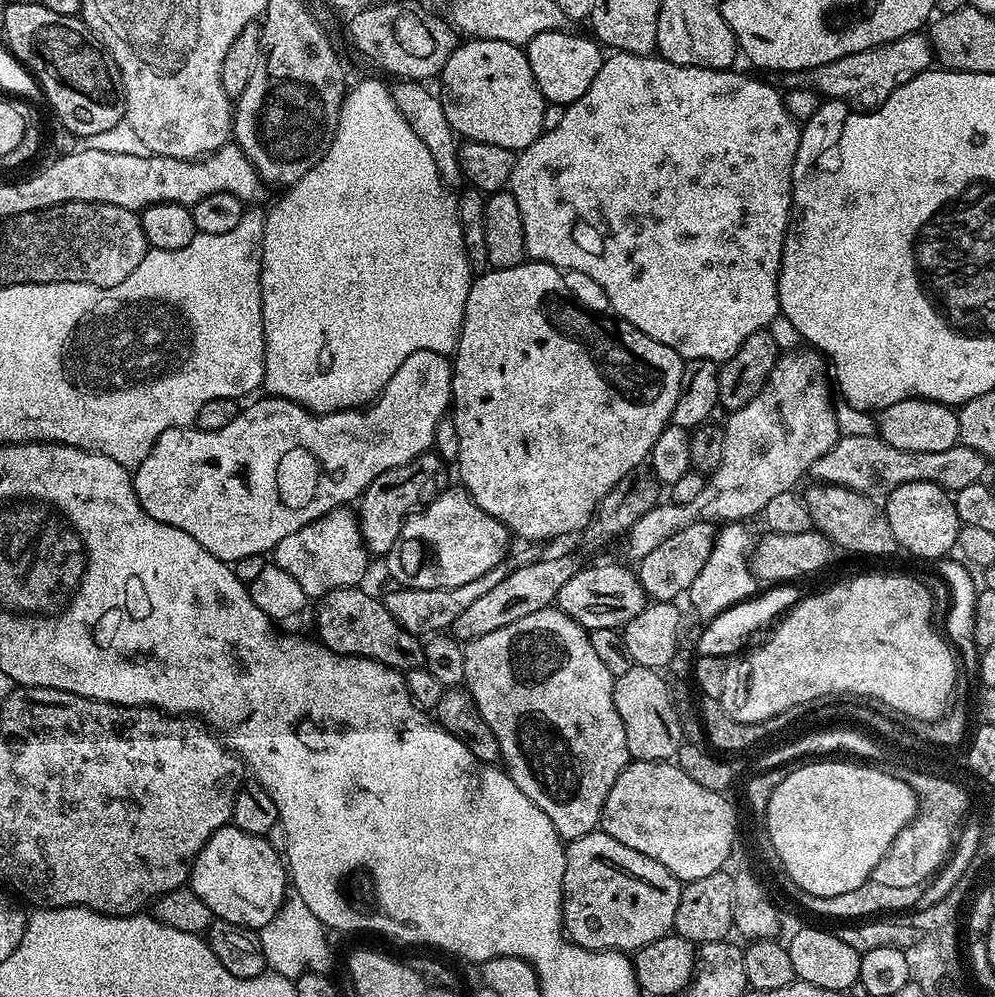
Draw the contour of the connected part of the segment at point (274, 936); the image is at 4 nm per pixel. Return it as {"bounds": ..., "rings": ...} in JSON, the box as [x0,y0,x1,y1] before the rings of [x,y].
{"bounds":[259,891,332,980],"rings":[[[291,891],[285,897],[282,907],[267,926],[259,929],[260,945],[265,965],[276,975],[295,980],[306,973],[327,975],[332,966],[332,950],[326,938],[324,924],[318,922],[306,907],[306,902]]]}

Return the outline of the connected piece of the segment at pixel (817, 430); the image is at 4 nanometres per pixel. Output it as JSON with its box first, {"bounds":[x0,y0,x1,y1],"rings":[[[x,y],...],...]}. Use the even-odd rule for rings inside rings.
{"bounds":[622,351,841,562],"rings":[[[785,351],[760,393],[727,417],[728,424],[723,425],[726,450],[722,466],[705,479],[698,498],[685,504],[655,504],[638,518],[638,522],[634,522],[634,526],[630,526],[622,543],[632,562],[646,558],[646,554],[666,542],[666,538],[678,534],[678,530],[686,530],[686,526],[699,520],[748,522],[751,516],[759,517],[766,502],[771,502],[777,494],[793,491],[800,475],[810,473],[814,462],[835,446],[841,434],[836,408],[828,393],[830,380],[824,377],[825,361],[819,351],[800,351]]]}

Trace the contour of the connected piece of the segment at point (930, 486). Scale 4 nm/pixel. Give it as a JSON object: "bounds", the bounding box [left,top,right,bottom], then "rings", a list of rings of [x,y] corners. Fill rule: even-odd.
{"bounds":[882,482,962,562],"rings":[[[906,482],[887,495],[882,507],[890,522],[890,530],[894,530],[897,545],[910,555],[935,562],[947,557],[957,547],[962,525],[956,513],[955,499],[934,482]]]}

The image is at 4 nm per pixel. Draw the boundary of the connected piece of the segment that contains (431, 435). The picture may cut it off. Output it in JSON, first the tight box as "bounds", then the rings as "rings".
{"bounds":[132,350,453,562],"rings":[[[418,350],[414,354],[410,354],[410,358],[406,358],[406,362],[402,362],[402,366],[398,366],[398,370],[394,370],[394,378],[390,378],[384,391],[371,404],[362,408],[347,408],[341,412],[321,414],[312,412],[309,408],[304,408],[293,400],[268,394],[265,395],[265,400],[253,399],[251,401],[253,404],[245,412],[244,409],[237,411],[234,422],[230,422],[230,426],[222,426],[222,430],[204,432],[195,426],[168,428],[158,438],[158,442],[154,442],[150,454],[146,454],[146,458],[142,458],[142,462],[132,472],[134,494],[138,498],[142,510],[146,510],[146,514],[150,514],[150,518],[154,518],[158,522],[166,522],[166,526],[186,530],[186,534],[190,534],[190,538],[194,538],[194,542],[198,542],[198,546],[202,546],[210,554],[214,554],[214,558],[225,562],[235,562],[242,558],[250,558],[250,554],[264,556],[275,550],[278,542],[282,542],[282,538],[294,534],[294,530],[302,530],[302,526],[322,518],[334,508],[343,508],[359,501],[370,484],[391,468],[409,464],[414,458],[423,456],[425,452],[429,451],[435,442],[435,430],[438,422],[446,416],[452,402],[453,367],[453,361],[445,353]]]}

